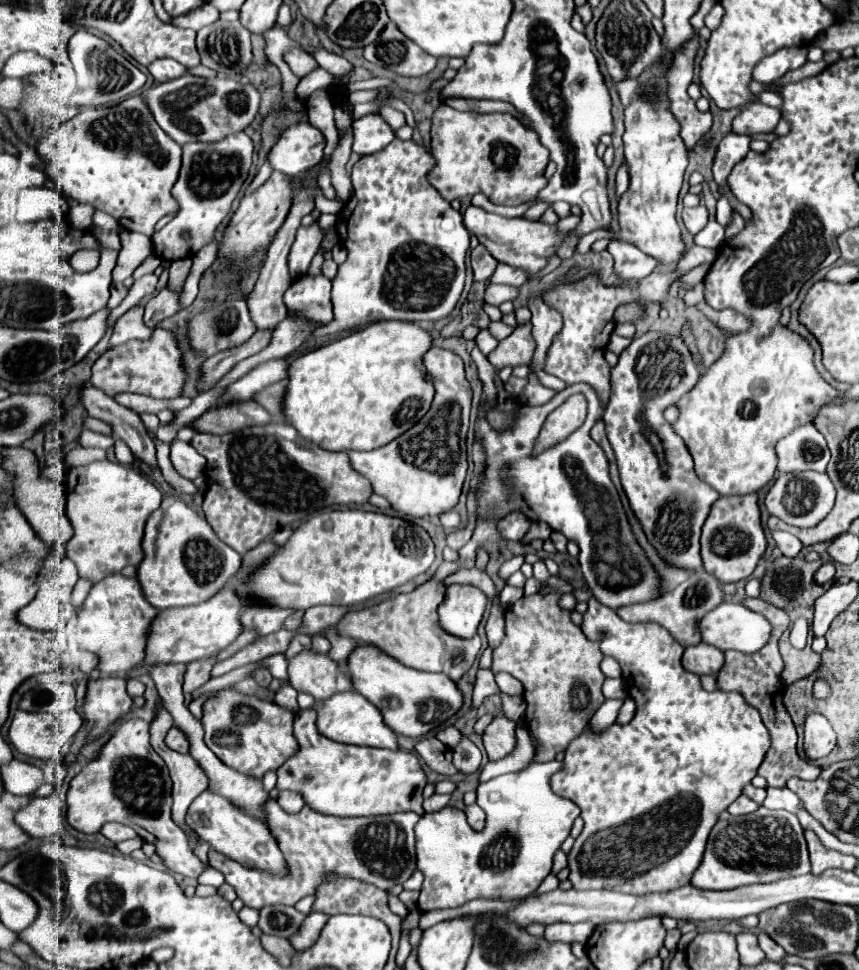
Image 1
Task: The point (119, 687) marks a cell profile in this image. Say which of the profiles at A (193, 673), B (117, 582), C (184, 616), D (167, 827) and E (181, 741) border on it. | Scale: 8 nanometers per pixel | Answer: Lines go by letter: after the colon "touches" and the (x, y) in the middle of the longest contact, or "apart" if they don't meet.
A: apart
B: touches (111, 674)
C: apart
D: touches (117, 720)
E: apart

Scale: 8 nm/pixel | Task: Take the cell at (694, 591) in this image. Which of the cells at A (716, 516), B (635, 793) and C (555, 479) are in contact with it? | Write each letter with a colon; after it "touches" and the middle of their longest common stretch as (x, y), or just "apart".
A: touches (713, 575)
B: touches (650, 621)
C: touches (638, 602)

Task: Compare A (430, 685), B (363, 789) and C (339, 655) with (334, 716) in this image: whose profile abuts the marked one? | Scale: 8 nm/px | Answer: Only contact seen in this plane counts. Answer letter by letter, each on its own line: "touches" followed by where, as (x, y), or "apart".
A: touches (379, 711)
B: touches (346, 743)
C: apart

